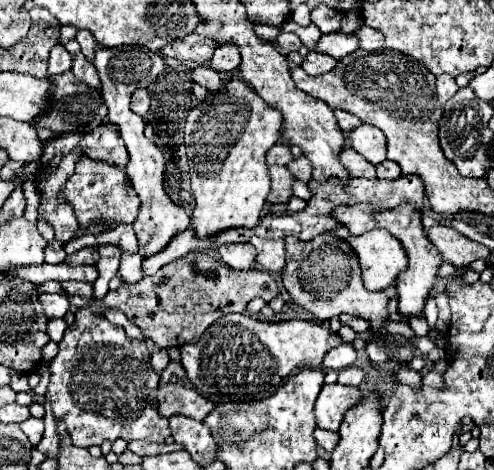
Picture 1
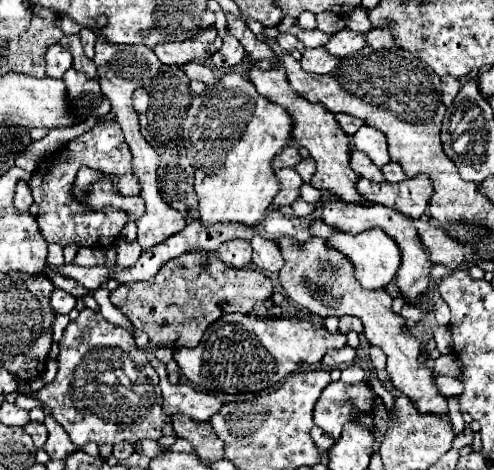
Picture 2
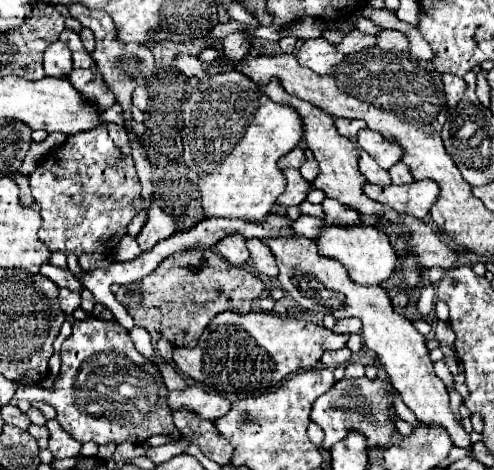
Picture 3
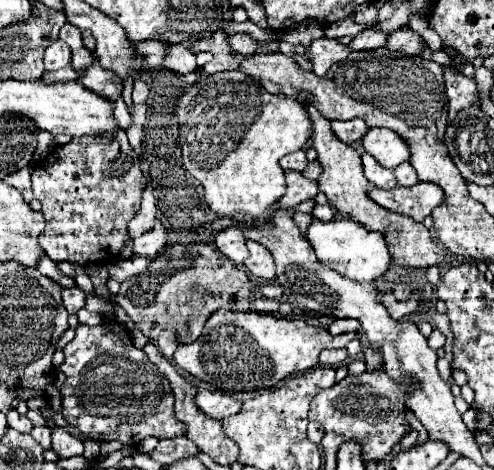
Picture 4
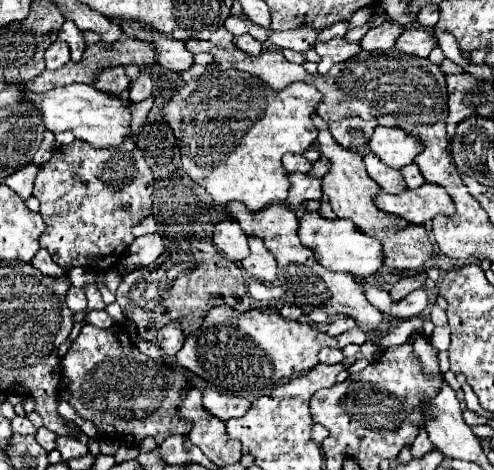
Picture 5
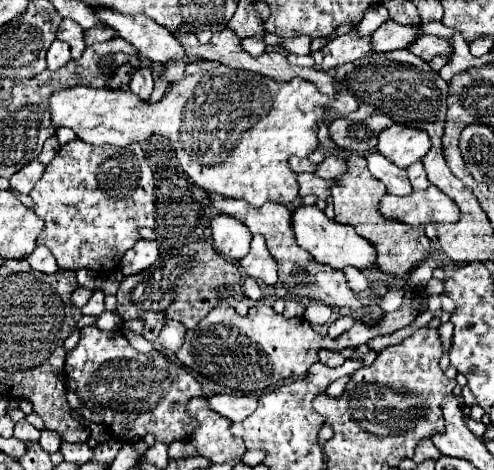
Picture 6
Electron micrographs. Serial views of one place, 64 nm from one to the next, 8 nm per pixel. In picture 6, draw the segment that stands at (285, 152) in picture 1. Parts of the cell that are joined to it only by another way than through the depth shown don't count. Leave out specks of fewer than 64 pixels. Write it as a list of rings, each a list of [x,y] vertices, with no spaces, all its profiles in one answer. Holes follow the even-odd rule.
[[[290,156],[288,166],[294,172],[314,172],[314,168],[316,168],[316,164],[312,164],[308,158],[298,158],[298,156]]]

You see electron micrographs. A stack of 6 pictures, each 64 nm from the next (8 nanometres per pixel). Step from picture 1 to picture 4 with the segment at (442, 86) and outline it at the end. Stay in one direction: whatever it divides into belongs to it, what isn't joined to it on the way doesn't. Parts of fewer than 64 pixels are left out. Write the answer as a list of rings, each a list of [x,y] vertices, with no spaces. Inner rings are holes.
[[[444,72],[444,82],[446,82],[446,96],[448,96],[448,116],[454,120],[456,112],[468,104],[478,102],[478,90],[476,90],[476,80],[466,78],[464,74],[454,74],[454,72]]]

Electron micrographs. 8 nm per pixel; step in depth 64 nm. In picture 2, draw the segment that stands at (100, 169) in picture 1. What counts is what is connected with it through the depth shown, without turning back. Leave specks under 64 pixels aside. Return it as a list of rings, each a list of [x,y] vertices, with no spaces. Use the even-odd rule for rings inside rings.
[[[82,166],[78,170],[72,194],[84,208],[90,210],[124,210],[128,214],[128,220],[136,220],[144,214],[144,200],[140,200],[140,196],[122,196],[116,190],[112,176],[88,166]]]

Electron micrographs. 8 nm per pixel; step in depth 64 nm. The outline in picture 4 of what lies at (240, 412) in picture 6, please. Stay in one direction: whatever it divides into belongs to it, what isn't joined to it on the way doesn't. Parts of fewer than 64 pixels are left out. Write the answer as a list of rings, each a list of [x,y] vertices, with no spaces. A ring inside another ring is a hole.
[[[200,390],[196,396],[194,396],[194,404],[206,414],[206,416],[212,416],[216,420],[222,420],[226,416],[232,416],[240,410],[242,402],[240,400],[234,400],[234,398],[228,398],[220,392],[210,392],[210,390]]]

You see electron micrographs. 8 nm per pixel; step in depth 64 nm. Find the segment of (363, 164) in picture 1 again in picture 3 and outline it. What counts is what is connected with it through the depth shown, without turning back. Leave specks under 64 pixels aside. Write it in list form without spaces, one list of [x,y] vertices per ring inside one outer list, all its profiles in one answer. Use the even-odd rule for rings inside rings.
[[[360,150],[360,160],[358,160],[358,164],[360,164],[360,172],[366,176],[366,180],[368,180],[370,184],[390,184],[388,172],[382,170],[382,168],[372,160],[372,156],[366,154],[364,150]]]

